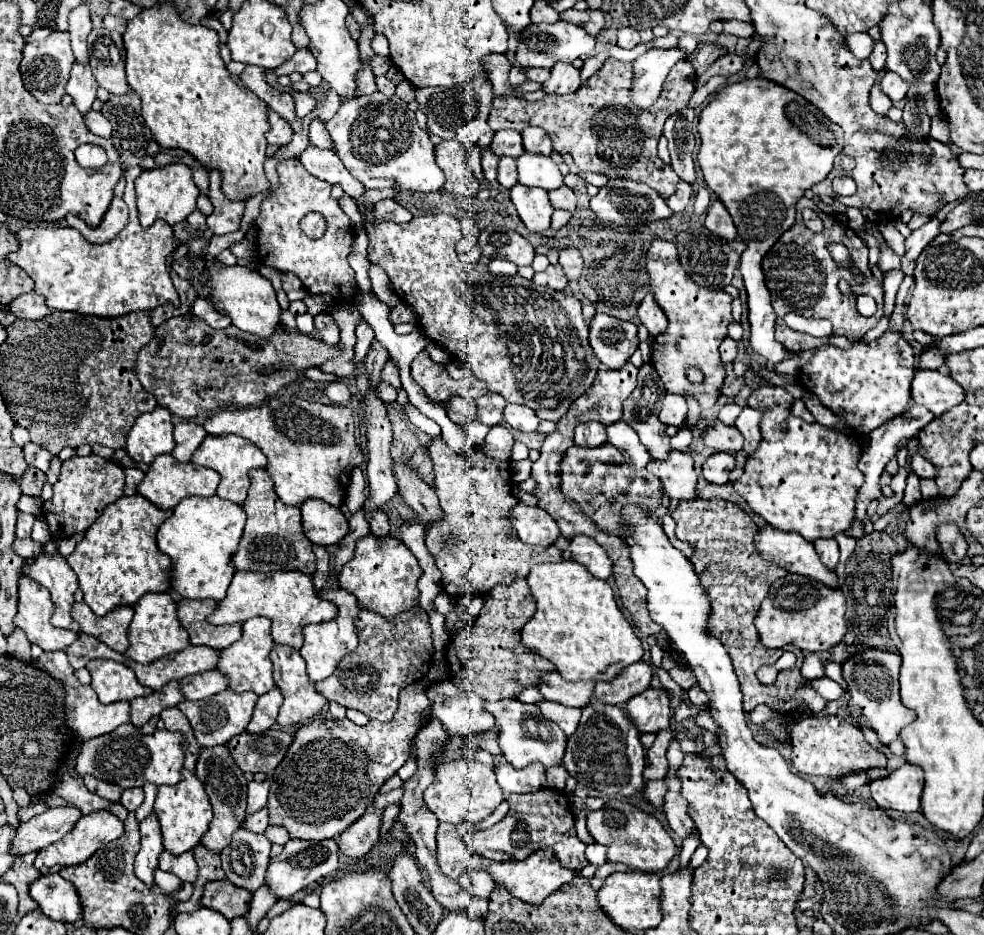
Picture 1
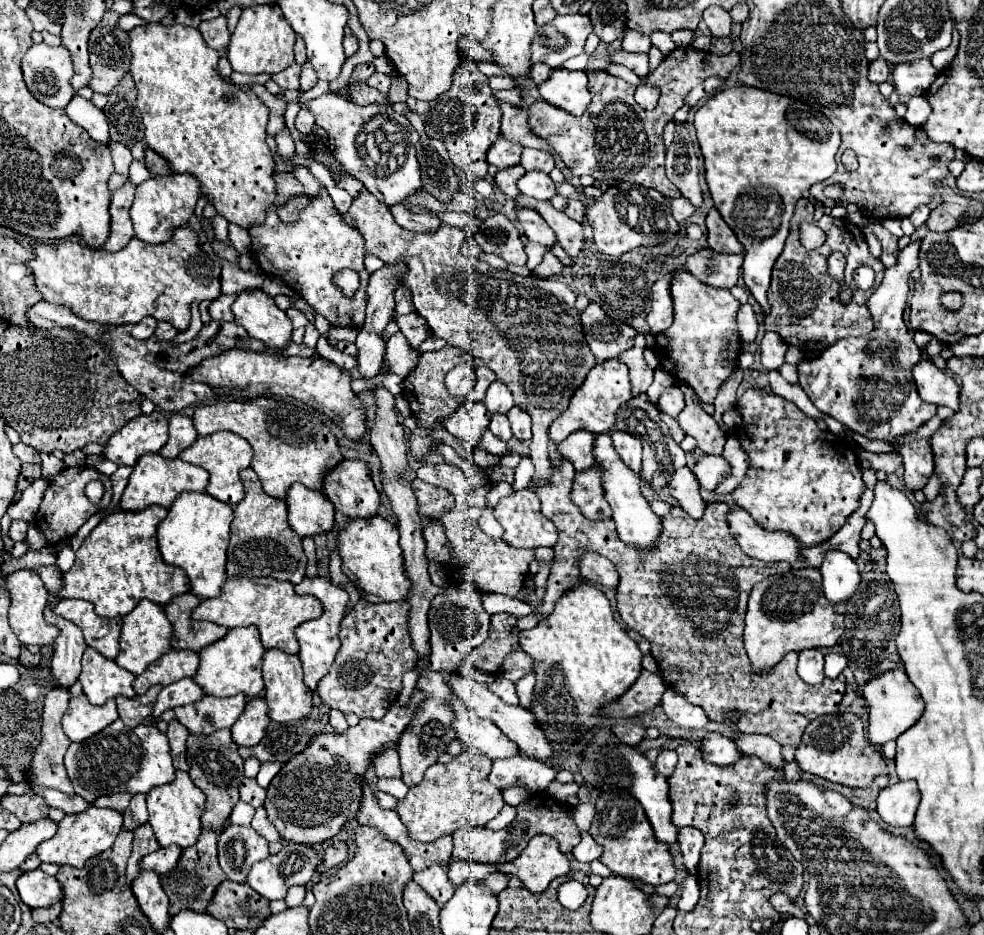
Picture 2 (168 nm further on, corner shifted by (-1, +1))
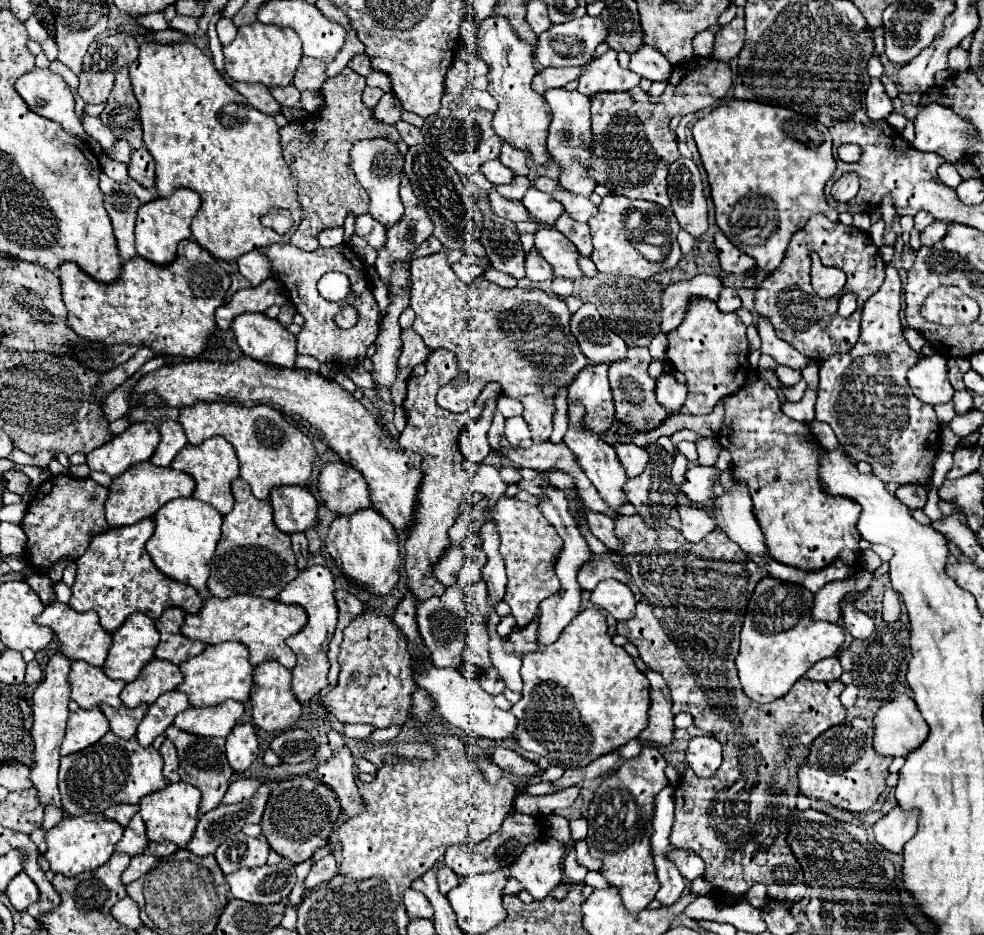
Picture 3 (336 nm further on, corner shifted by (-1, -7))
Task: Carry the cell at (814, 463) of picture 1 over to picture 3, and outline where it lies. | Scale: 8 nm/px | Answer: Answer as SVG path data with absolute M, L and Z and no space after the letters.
M761 378L751 382L747 390L739 390L725 402L725 418L717 436L719 444L733 456L733 476L743 480L753 498L753 514L759 520L761 532L765 534L767 556L781 564L791 564L801 570L821 570L835 560L847 566L855 566L859 560L859 532L855 520L859 516L859 504L843 496L829 496L819 488L819 452L823 450L813 438L809 424L795 422L781 412L777 392Z

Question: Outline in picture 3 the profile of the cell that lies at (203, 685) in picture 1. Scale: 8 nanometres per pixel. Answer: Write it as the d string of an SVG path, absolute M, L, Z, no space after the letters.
M171 690L165 692L157 698L155 704L149 706L149 712L145 714L145 718L139 722L137 726L137 742L141 746L151 746L153 740L163 734L175 720L175 716L179 712L183 712L189 706L189 700L183 692L179 690Z

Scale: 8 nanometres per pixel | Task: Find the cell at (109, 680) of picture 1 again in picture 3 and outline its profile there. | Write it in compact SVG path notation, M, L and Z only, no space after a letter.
M73 662L69 672L69 684L71 700L75 700L85 710L91 710L99 704L109 704L113 708L123 706L119 694L125 682L107 678L97 666L91 666L87 662Z

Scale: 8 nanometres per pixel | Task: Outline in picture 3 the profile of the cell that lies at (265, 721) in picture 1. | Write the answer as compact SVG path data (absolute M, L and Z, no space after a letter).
M237 724L227 736L227 762L233 772L243 774L259 756L257 736L251 724Z

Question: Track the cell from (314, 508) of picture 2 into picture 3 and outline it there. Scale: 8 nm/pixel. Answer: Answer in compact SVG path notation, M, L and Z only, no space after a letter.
M279 486L269 492L273 522L285 534L305 532L317 522L317 500L303 486Z

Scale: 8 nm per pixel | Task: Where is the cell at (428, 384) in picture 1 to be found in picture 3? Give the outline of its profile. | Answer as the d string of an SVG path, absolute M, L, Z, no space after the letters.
M433 350L425 362L427 372L419 378L409 378L407 382L407 398L405 398L405 412L407 412L407 428L399 436L399 444L405 450L419 452L423 456L423 484L419 490L419 506L415 510L415 526L409 532L409 538L405 542L405 574L407 574L407 588L417 600L425 600L431 596L443 596L445 586L439 584L439 580L433 576L433 566L439 562L443 552L451 546L449 540L449 528L455 524L457 516L461 514L463 504L473 500L471 492L471 480L473 476L465 472L463 468L463 454L457 446L457 436L463 426L467 426L471 420L475 420L483 412L483 404L489 398L497 398L501 394L499 384L487 386L487 390L481 392L479 400L463 414L445 412L435 402L437 390L449 382L449 378L457 372L455 354L449 350Z

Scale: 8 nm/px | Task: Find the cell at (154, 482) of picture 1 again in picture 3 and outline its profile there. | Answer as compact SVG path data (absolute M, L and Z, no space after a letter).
M149 460L129 466L121 476L113 478L109 486L109 498L105 504L105 518L111 528L129 526L143 518L151 518L163 504L173 498L191 496L195 490L195 482L185 472L175 472L173 468L159 468L153 466Z

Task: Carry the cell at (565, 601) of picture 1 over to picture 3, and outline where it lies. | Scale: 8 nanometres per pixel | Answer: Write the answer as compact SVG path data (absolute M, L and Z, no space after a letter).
M587 608L587 610L583 610L581 614L577 614L575 620L571 620L571 622L565 626L565 630L561 632L559 640L557 640L555 644L547 646L545 652L533 652L533 654L523 656L521 676L523 676L523 684L525 684L525 686L523 686L523 696L521 696L521 700L519 700L517 704L513 704L513 708L511 708L511 712L513 712L513 714L517 716L517 720L519 720L519 728L515 730L515 742L517 742L523 750L535 752L535 754L547 758L551 766L561 766L561 768L565 768L565 770L567 770L567 768L581 768L583 764L589 764L591 760L599 758L601 754L615 752L617 748L625 746L629 740L637 738L643 728L647 728L647 718L649 718L647 712L649 712L649 704L651 704L651 700L649 700L649 680L635 668L633 658L631 658L621 646L615 646L615 644L611 642L611 636L607 634L605 614L603 614L601 610L597 610L597 608Z

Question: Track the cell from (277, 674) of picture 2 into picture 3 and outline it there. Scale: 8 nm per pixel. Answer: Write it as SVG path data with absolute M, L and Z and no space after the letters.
M263 662L261 666L255 666L249 702L253 706L251 710L253 724L267 732L287 730L301 716L301 704L297 702L297 698L291 692L291 670L283 668L279 662Z

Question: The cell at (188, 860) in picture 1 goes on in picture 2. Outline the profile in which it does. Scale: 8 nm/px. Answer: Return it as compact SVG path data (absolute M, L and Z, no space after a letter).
M169 846L169 848L159 848L151 854L147 854L141 864L143 868L149 868L149 870L155 870L159 874L171 874L177 864L179 864L179 858L181 858L181 848L179 846Z

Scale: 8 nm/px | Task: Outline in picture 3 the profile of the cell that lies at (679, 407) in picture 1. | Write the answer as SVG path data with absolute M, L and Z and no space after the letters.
M663 372L657 378L657 402L663 408L669 408L669 410L681 408L685 396L687 396L687 386L677 382L677 378L671 372Z

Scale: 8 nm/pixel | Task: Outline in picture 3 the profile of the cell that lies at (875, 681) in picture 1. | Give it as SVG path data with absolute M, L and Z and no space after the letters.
M899 696L879 708L875 716L873 748L881 756L907 756L929 736L929 726L923 720L917 704L909 696Z

